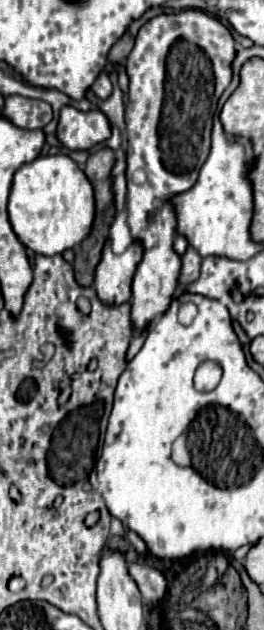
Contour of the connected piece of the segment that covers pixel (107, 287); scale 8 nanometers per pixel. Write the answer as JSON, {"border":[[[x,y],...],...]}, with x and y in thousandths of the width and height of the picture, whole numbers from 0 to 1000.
{"border":[[[413,383],[398,386],[352,446],[367,471],[390,478],[390,484],[458,484],[496,475],[496,446],[534,408],[542,389],[527,389],[527,383],[496,383],[458,405],[420,398]]]}

